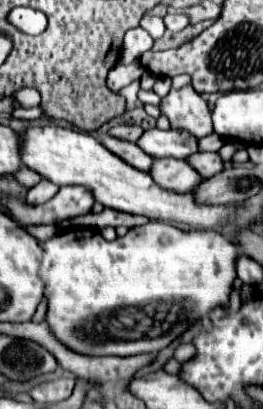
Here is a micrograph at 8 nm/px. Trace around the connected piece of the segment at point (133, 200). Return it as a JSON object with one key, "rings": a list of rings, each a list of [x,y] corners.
{"rings":[[[52,125],[28,127],[24,133],[20,133],[20,159],[28,169],[36,171],[38,175],[52,181],[58,187],[82,185],[92,193],[94,201],[102,203],[104,207],[124,211],[124,213],[134,213],[134,215],[146,215],[148,219],[168,219],[168,221],[186,223],[190,227],[216,229],[222,227],[224,219],[236,209],[236,205],[218,205],[218,207],[196,205],[190,193],[178,195],[160,189],[152,181],[152,177],[144,173],[150,169],[154,159],[150,155],[144,155],[144,151],[140,151],[136,143],[128,143],[110,135],[104,135],[98,141],[84,131],[52,127]]]}

